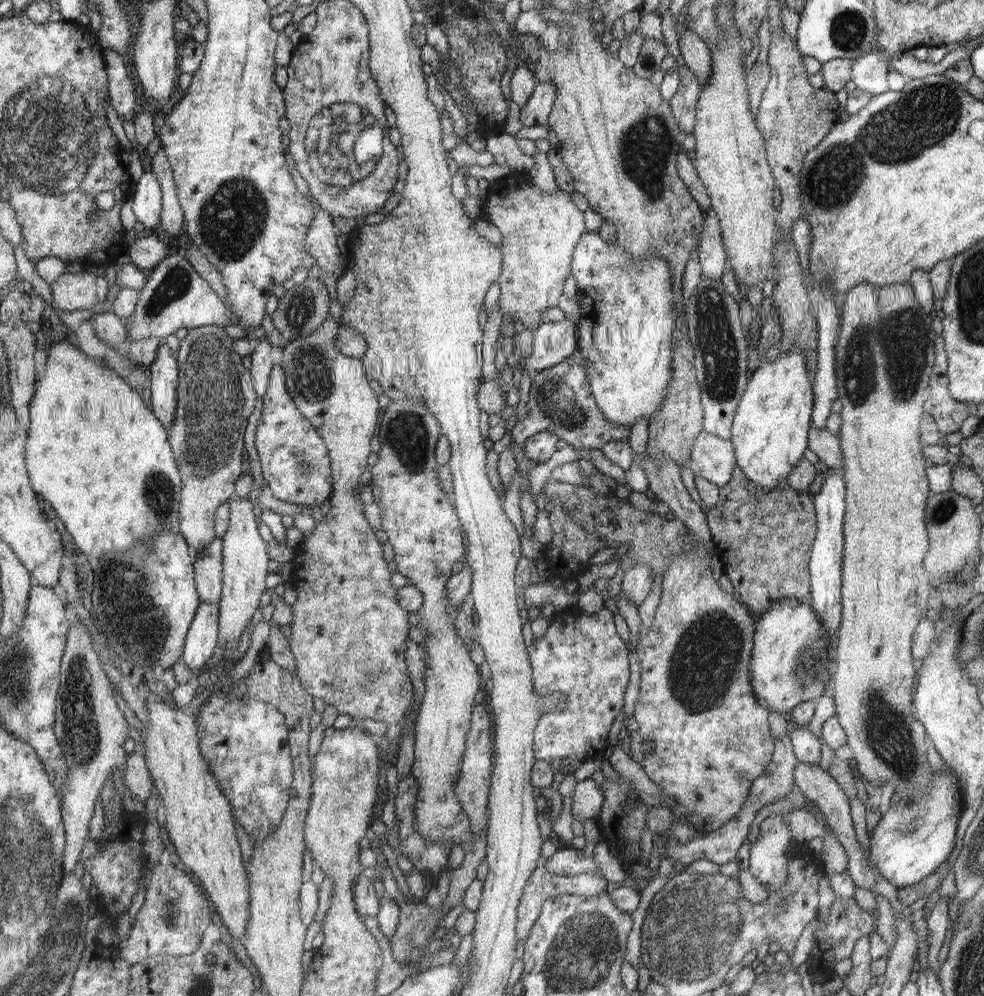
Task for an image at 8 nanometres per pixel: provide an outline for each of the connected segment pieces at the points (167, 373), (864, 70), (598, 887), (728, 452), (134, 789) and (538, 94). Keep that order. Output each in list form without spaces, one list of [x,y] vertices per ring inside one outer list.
[[[166,342],[158,348],[156,360],[148,367],[150,369],[151,402],[156,418],[166,428],[172,426],[176,418],[178,405],[177,390],[179,388],[180,372],[176,358]]]
[[[882,50],[862,54],[853,60],[851,67],[851,80],[858,90],[870,92],[873,96],[889,90],[886,78],[890,70],[889,56]]]
[[[544,859],[538,861],[538,868],[527,882],[522,904],[519,905],[519,922],[517,932],[520,940],[526,940],[532,931],[542,905],[554,896],[584,895],[594,897],[606,891],[606,879],[600,874],[579,874],[578,876],[562,876],[554,874],[544,867]]]
[[[704,430],[695,438],[689,467],[695,476],[722,487],[734,479],[736,460],[731,440],[721,439]]]
[[[132,751],[126,754],[124,767],[124,785],[130,789],[130,793],[136,800],[144,803],[152,794],[154,781],[150,777],[147,758]]]
[[[552,82],[536,83],[532,96],[520,109],[522,126],[547,126],[556,100],[556,86]]]

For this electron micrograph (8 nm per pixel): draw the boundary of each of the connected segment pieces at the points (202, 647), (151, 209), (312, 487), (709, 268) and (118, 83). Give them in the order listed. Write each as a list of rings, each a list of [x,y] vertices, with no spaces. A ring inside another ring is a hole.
[[[204,602],[199,606],[191,632],[183,644],[182,662],[190,670],[200,670],[218,646],[218,608]]]
[[[144,172],[133,192],[132,205],[137,222],[144,224],[145,229],[152,229],[162,220],[163,190],[155,172]]]
[[[274,364],[268,388],[263,396],[263,409],[258,422],[255,447],[260,456],[263,477],[272,494],[289,504],[306,504],[315,507],[332,494],[330,452],[322,435],[299,407],[287,388],[287,375],[280,364]]]
[[[712,208],[708,209],[705,219],[697,248],[702,276],[710,280],[721,280],[720,276],[724,274],[728,262],[727,248],[722,236],[723,230],[720,227],[719,216]]]
[[[105,47],[104,62],[106,62],[106,72],[108,72],[110,101],[119,118],[127,121],[133,120],[136,116],[138,102],[136,102],[134,84],[128,76],[128,68],[124,60],[118,51]]]

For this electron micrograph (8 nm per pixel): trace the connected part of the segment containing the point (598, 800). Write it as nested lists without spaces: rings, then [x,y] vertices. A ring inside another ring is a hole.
[[[591,778],[578,782],[572,794],[572,816],[584,822],[585,819],[596,819],[603,804],[603,790]]]

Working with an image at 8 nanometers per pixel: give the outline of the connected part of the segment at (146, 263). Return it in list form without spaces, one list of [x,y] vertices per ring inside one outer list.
[[[156,234],[137,238],[131,244],[128,256],[140,270],[149,273],[168,257],[168,243],[162,242]]]

